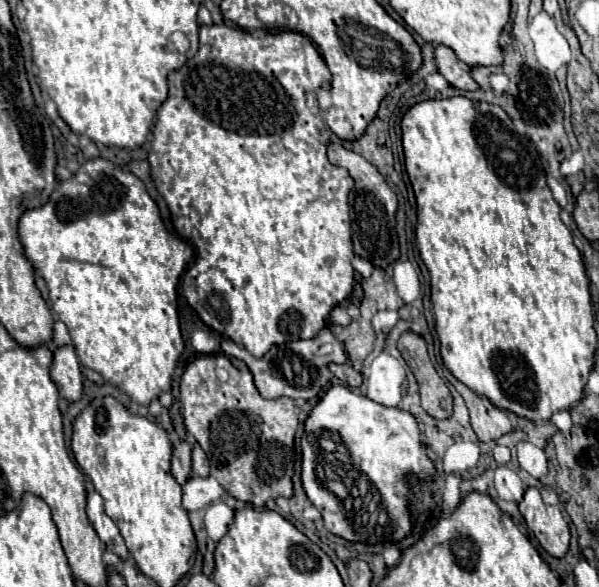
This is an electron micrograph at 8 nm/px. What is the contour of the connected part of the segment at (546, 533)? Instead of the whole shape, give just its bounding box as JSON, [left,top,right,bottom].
[518,487,570,557]

